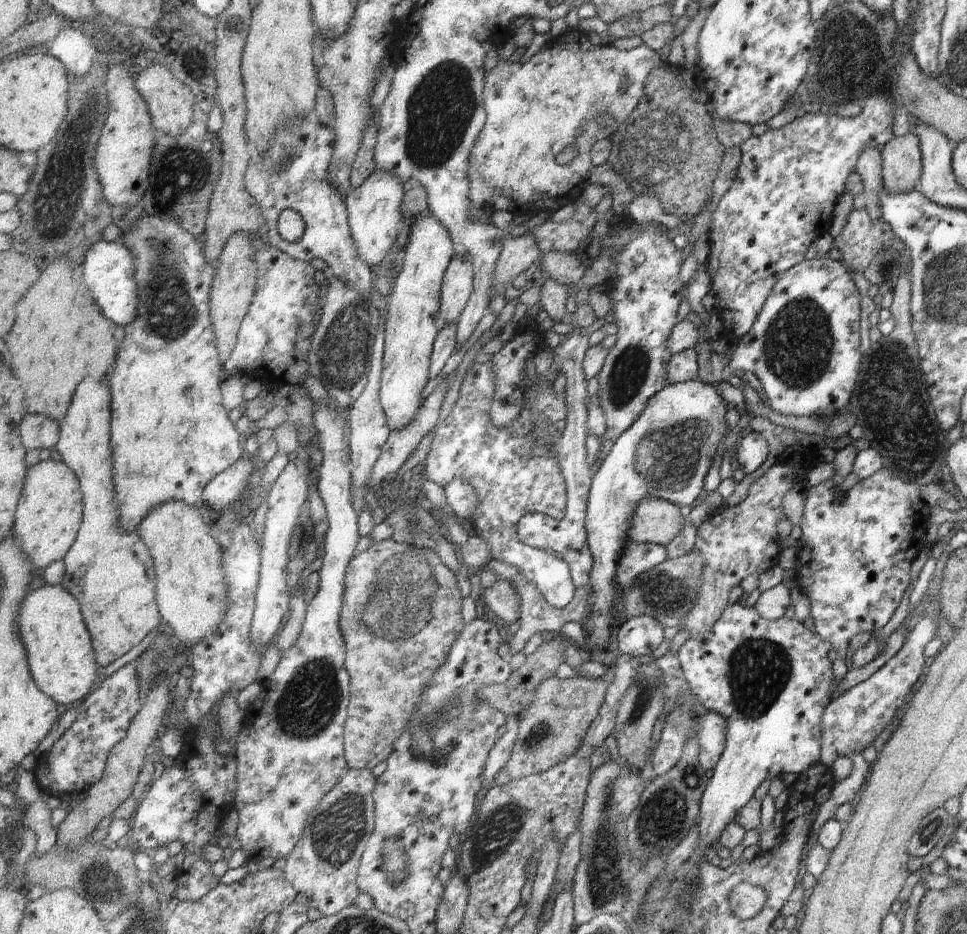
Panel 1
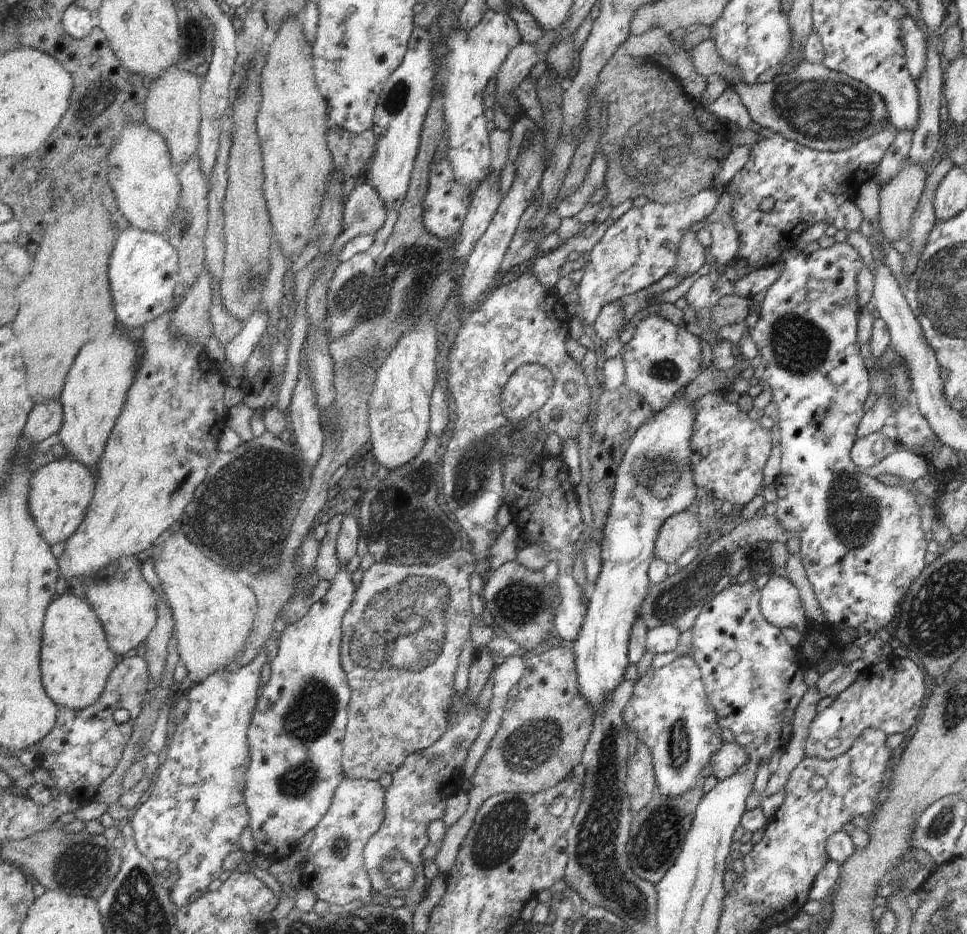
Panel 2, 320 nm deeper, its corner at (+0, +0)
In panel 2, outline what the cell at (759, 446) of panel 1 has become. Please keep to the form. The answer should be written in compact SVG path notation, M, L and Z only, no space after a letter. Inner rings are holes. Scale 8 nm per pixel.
M708 392L692 404L697 411L692 436L692 467L696 485L701 490L699 498L706 492L711 499L743 506L757 494L765 494L769 482L765 476L765 462L772 447L770 431L717 392Z

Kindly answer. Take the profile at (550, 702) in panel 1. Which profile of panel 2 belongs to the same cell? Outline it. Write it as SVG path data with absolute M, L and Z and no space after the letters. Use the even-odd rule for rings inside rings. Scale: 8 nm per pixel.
M563 644L526 660L524 675L519 682L518 695L513 698L512 707L503 715L502 731L491 741L471 780L471 785L468 786L470 796L468 811L456 825L449 826L445 830L445 836L442 837L441 848L435 856L435 862L441 873L446 874L455 868L461 844L472 829L479 809L489 797L501 793L537 794L549 790L567 779L573 768L584 762L584 750L592 736L595 716L595 708L588 703L580 691L573 645Z

